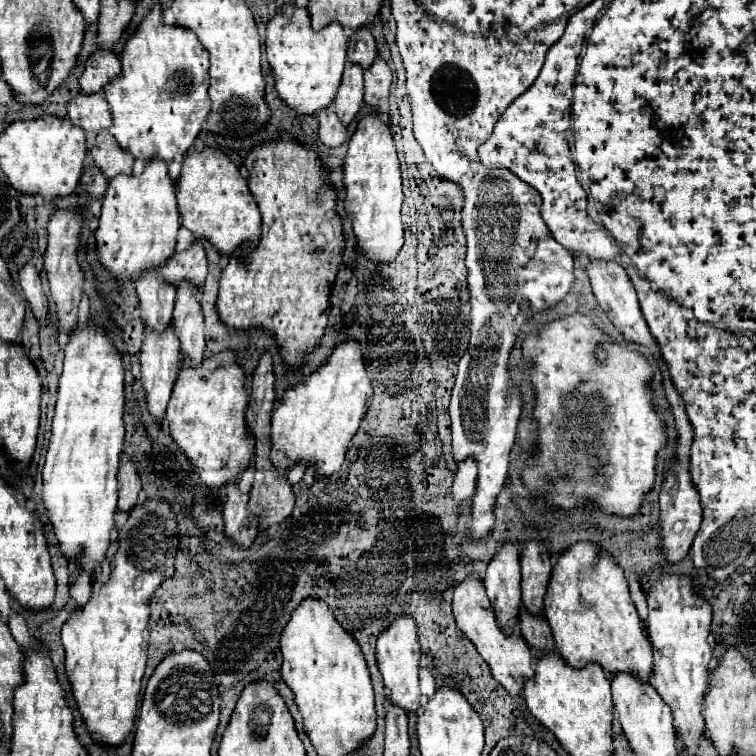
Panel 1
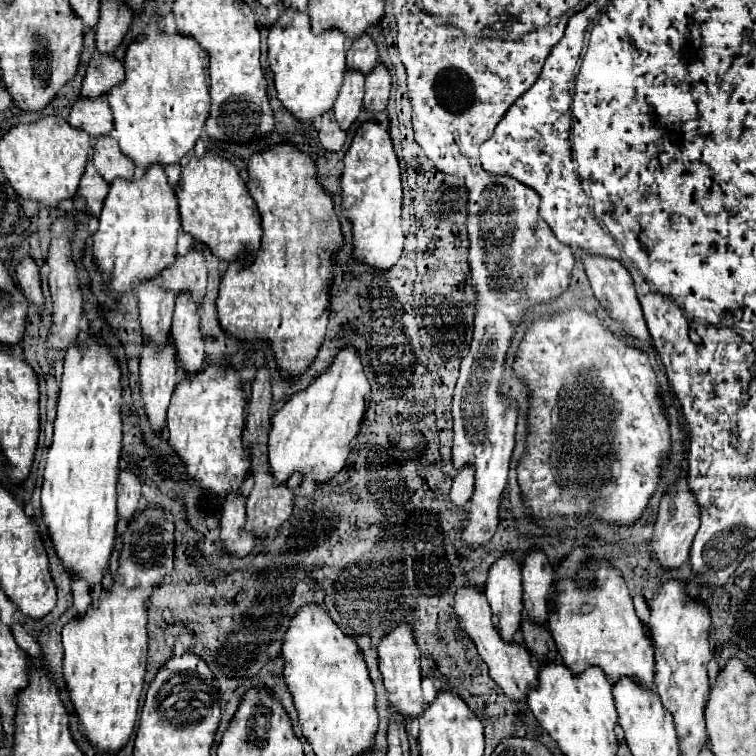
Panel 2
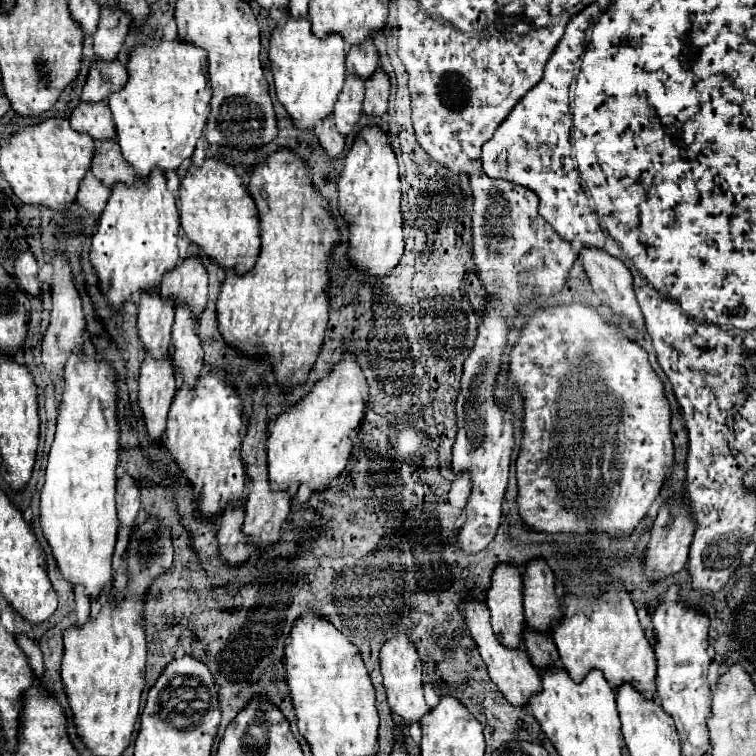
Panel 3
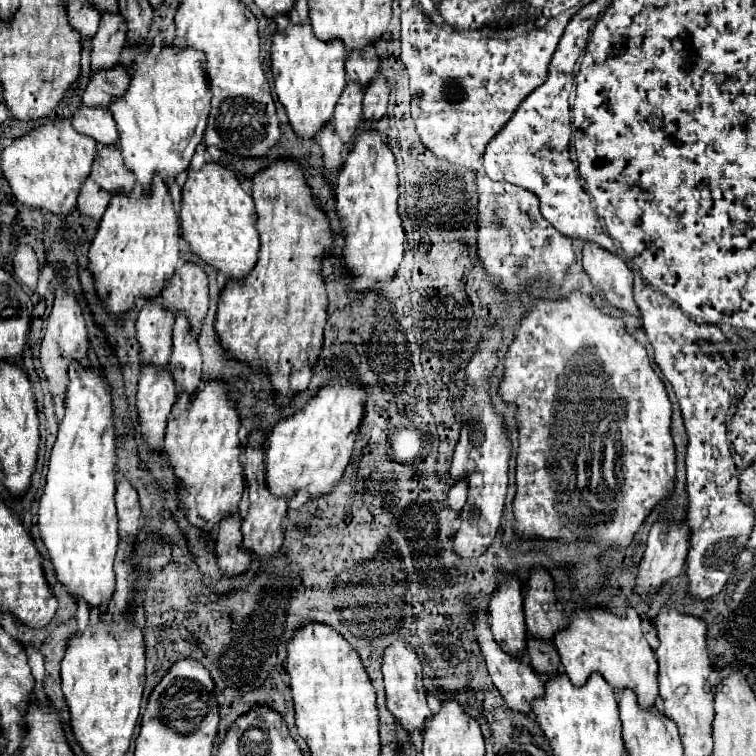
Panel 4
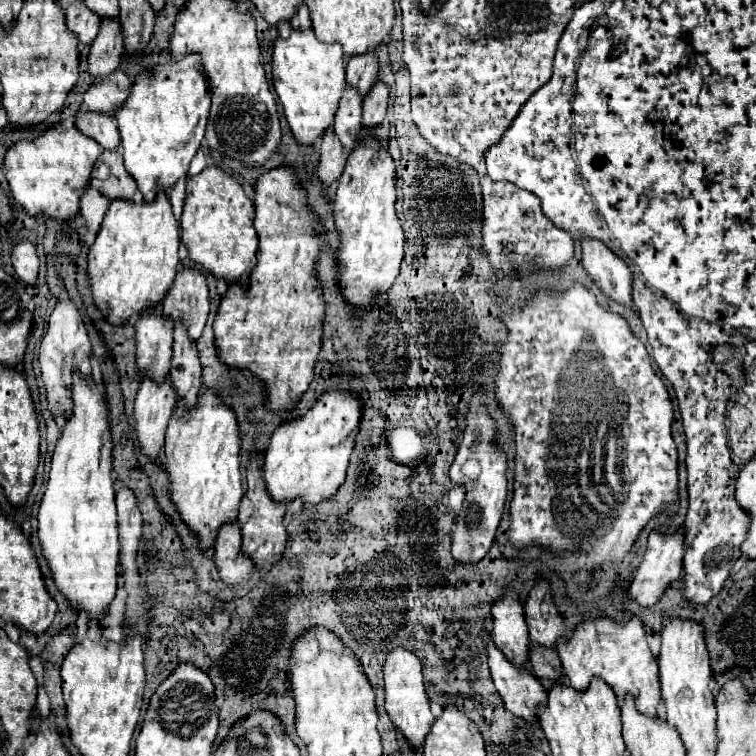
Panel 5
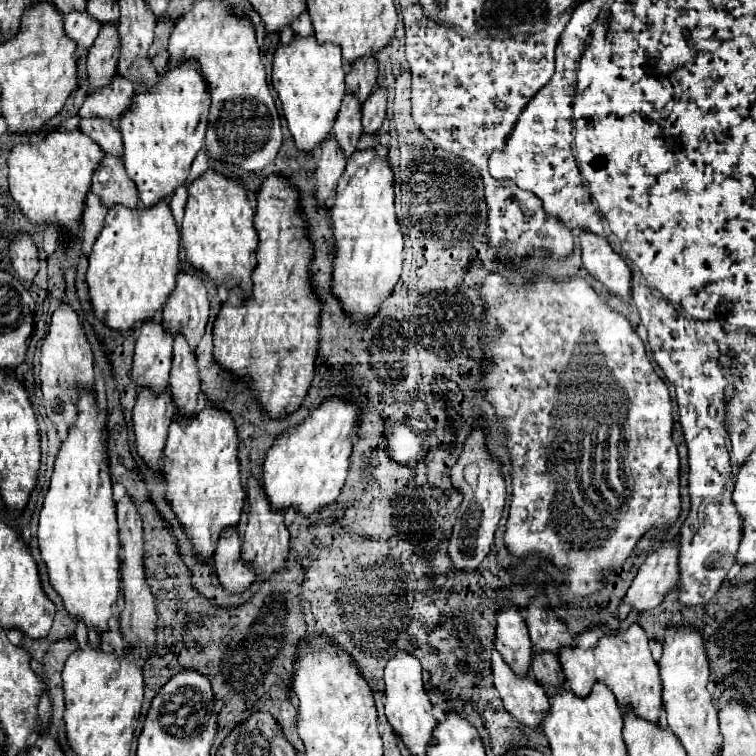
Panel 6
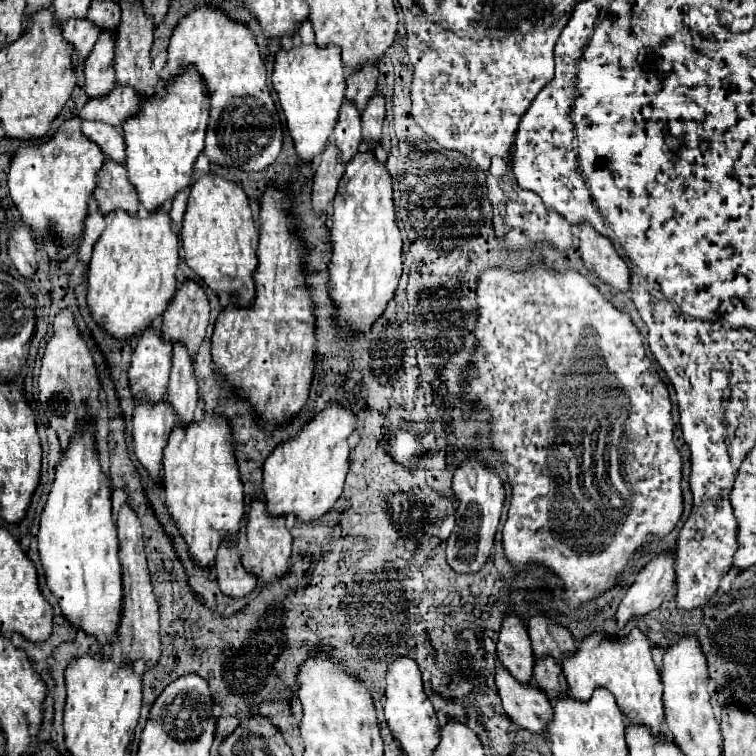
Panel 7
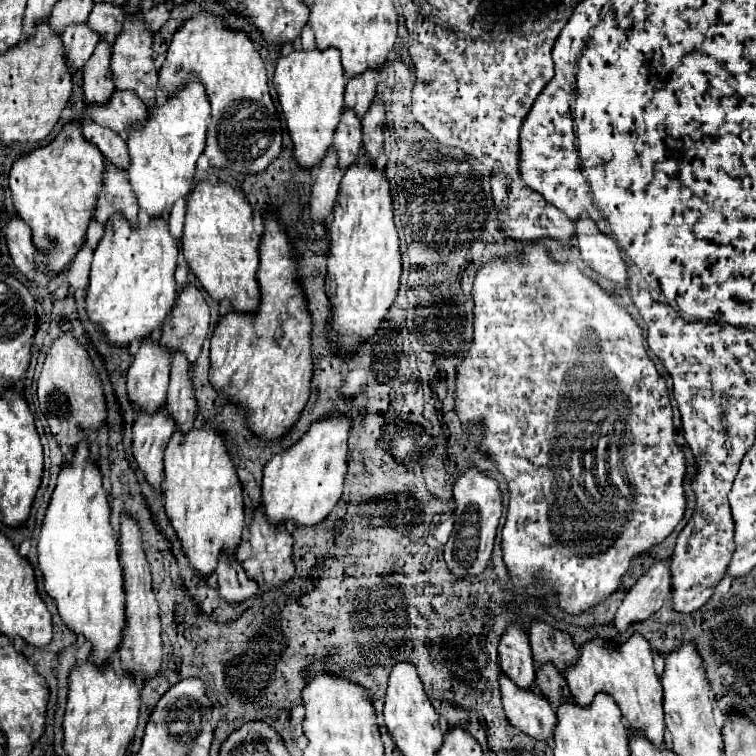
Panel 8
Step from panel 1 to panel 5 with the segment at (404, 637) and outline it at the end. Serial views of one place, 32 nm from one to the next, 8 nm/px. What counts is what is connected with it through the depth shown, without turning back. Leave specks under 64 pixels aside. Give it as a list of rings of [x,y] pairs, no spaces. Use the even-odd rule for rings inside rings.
[[[396,646],[388,652],[382,670],[384,670],[384,688],[386,688],[386,712],[390,714],[394,726],[398,726],[404,732],[410,746],[418,750],[424,744],[424,736],[428,734],[430,724],[434,722],[422,682],[422,664],[412,650]]]

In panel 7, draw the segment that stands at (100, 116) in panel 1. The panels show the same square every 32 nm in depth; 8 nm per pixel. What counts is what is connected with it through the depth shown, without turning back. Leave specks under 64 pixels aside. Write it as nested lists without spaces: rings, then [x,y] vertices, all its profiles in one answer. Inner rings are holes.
[[[82,120],[82,134],[86,134],[92,142],[96,142],[108,158],[124,164],[126,160],[124,138],[114,126],[98,120]]]

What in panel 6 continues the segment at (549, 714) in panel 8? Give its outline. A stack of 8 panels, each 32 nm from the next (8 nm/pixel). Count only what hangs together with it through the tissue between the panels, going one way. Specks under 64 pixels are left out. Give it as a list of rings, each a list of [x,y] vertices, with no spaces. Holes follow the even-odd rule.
[[[492,648],[492,676],[494,686],[500,692],[504,708],[522,724],[536,728],[542,722],[542,714],[550,708],[544,688],[530,676],[518,676],[506,666],[502,654]]]

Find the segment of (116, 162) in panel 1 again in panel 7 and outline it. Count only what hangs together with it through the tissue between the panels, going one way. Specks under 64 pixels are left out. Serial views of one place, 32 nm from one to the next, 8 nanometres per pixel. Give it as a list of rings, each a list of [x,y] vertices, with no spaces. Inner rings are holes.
[[[106,158],[102,170],[98,172],[98,186],[94,196],[104,214],[116,208],[124,208],[130,214],[138,212],[138,196],[134,186],[130,186],[126,168],[124,164],[116,164],[112,158]]]

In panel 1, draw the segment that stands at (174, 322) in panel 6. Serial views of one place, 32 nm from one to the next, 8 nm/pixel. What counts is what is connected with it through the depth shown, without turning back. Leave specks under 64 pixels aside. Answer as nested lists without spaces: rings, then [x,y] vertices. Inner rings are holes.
[[[194,240],[186,250],[176,250],[170,256],[170,262],[166,262],[160,272],[162,278],[170,284],[178,284],[180,280],[192,280],[196,286],[204,284],[206,278],[206,252],[202,246],[202,240]]]

